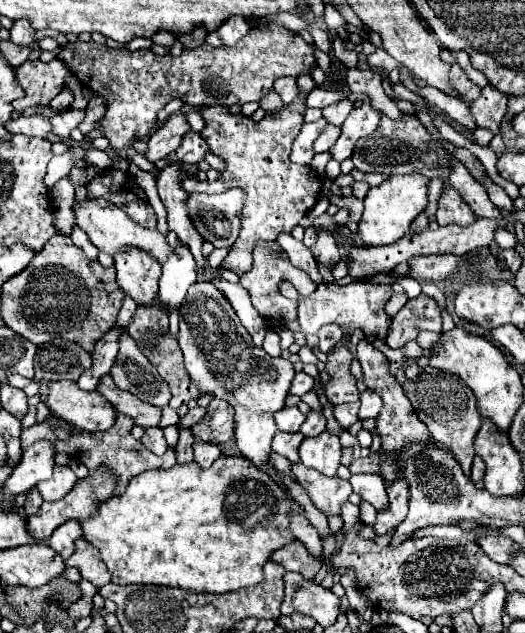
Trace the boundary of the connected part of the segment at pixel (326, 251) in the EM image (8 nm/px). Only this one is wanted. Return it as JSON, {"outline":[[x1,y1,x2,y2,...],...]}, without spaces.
{"outline":[[317,227,317,243,315,247,311,249,311,253,315,255,315,259,327,267,335,265,339,259,341,259,341,253,339,253,339,247,337,247,337,241,333,237,333,231,327,229,327,227]]}

